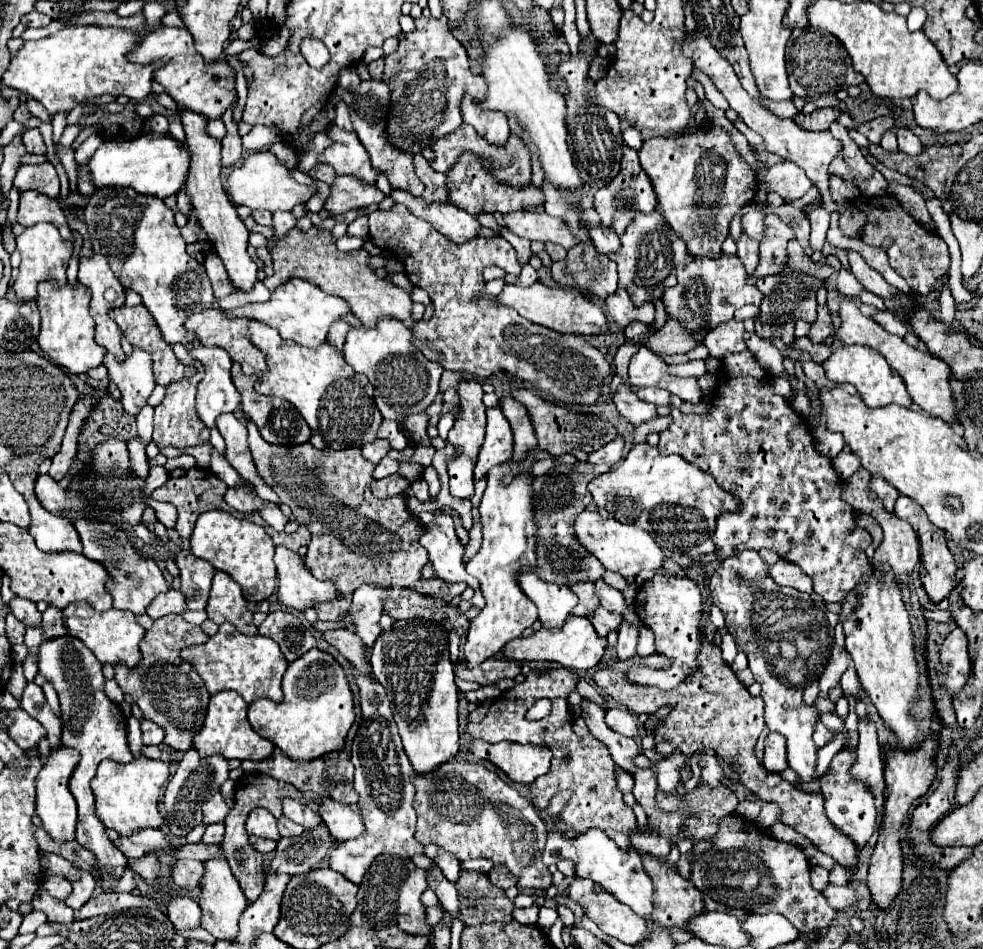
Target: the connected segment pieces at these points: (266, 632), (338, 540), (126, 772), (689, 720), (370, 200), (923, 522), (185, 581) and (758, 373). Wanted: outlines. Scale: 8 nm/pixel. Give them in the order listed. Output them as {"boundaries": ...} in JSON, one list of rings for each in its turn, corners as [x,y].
{"boundaries":[[[[271,611],[259,625],[259,635],[277,641],[287,661],[295,661],[309,649],[317,647],[309,625],[291,611]]],[[[247,421],[247,429],[249,429],[249,449],[253,453],[257,473],[279,495],[281,503],[291,507],[295,521],[299,525],[305,525],[311,531],[311,543],[305,555],[305,565],[311,569],[311,573],[317,579],[333,579],[339,593],[343,595],[353,593],[363,583],[377,583],[385,587],[399,585],[425,595],[441,597],[443,601],[451,601],[453,597],[465,591],[465,585],[461,583],[447,583],[447,581],[441,581],[439,577],[425,579],[421,575],[423,567],[427,565],[427,553],[419,545],[419,537],[425,531],[425,525],[421,525],[409,511],[405,493],[399,493],[387,499],[377,499],[371,493],[375,465],[369,465],[369,461],[365,461],[361,449],[357,447],[347,447],[341,451],[327,449],[327,447],[315,449],[311,443],[281,447],[281,445],[267,443],[251,421]]],[[[141,757],[125,765],[115,761],[101,761],[97,775],[91,781],[99,819],[105,823],[105,827],[115,829],[121,837],[129,837],[139,829],[161,827],[163,817],[159,813],[159,795],[167,779],[169,779],[169,769],[159,759]]],[[[703,641],[703,647],[697,655],[701,669],[693,675],[689,675],[685,681],[681,681],[673,691],[663,691],[657,687],[641,687],[627,681],[625,673],[631,667],[629,661],[617,661],[609,669],[601,669],[593,675],[595,683],[617,703],[625,705],[633,713],[655,713],[661,705],[673,705],[673,711],[667,715],[665,721],[655,731],[657,747],[655,751],[661,755],[669,755],[671,749],[681,749],[686,760],[701,749],[711,747],[719,757],[723,757],[729,763],[735,763],[733,769],[737,771],[741,783],[753,791],[757,797],[765,801],[775,801],[781,807],[781,821],[789,827],[793,827],[797,833],[805,835],[821,853],[831,855],[841,863],[847,871],[855,873],[859,863],[859,851],[857,845],[853,845],[853,839],[845,833],[839,833],[837,827],[825,817],[823,809],[823,797],[819,793],[803,793],[801,789],[793,787],[789,781],[783,781],[777,773],[765,771],[757,757],[753,755],[753,747],[765,729],[763,721],[763,699],[755,699],[747,687],[737,679],[733,669],[723,661],[721,649],[715,645],[709,645]]],[[[335,177],[329,189],[331,191],[323,203],[323,209],[327,209],[331,217],[343,215],[351,209],[381,203],[385,199],[385,195],[375,185],[363,185],[355,177]]],[[[901,495],[901,497],[897,499],[897,503],[895,503],[895,515],[897,515],[899,519],[907,519],[907,521],[913,525],[915,533],[919,535],[919,545],[921,545],[921,571],[919,571],[919,575],[921,575],[921,583],[923,583],[927,595],[931,597],[931,601],[933,601],[933,603],[939,603],[939,601],[941,601],[943,597],[947,597],[947,595],[951,593],[951,589],[955,587],[955,571],[957,571],[955,559],[953,559],[953,555],[951,555],[951,551],[949,551],[949,547],[947,547],[947,541],[945,541],[945,533],[943,533],[941,529],[937,529],[937,527],[927,519],[925,511],[919,509],[919,505],[917,505],[913,499],[905,497],[905,495]]],[[[181,551],[175,559],[181,571],[181,591],[187,599],[187,609],[205,609],[209,601],[209,589],[213,579],[213,565],[203,559],[195,559],[191,551]]],[[[749,351],[729,353],[725,359],[721,359],[719,387],[717,387],[717,393],[715,393],[715,399],[713,399],[713,407],[711,407],[711,411],[709,411],[707,415],[695,415],[695,413],[693,413],[693,415],[683,415],[681,411],[675,409],[675,411],[671,411],[671,417],[673,417],[671,425],[669,425],[665,431],[659,433],[659,437],[661,437],[661,441],[659,441],[659,451],[661,451],[663,455],[677,453],[677,455],[685,457],[687,461],[691,461],[693,465],[697,465],[701,471],[709,473],[709,475],[717,481],[717,485],[719,485],[721,489],[733,493],[733,497],[739,499],[739,509],[737,509],[737,511],[733,511],[733,513],[721,513],[721,517],[717,519],[719,525],[717,525],[717,529],[715,529],[713,543],[715,543],[715,553],[717,553],[717,557],[719,557],[721,561],[727,559],[727,557],[733,557],[733,555],[737,555],[739,551],[745,551],[745,549],[755,549],[755,551],[759,551],[759,549],[763,549],[763,547],[773,549],[773,551],[779,553],[781,559],[799,565],[799,567],[813,579],[813,591],[815,591],[817,595],[821,595],[825,603],[831,603],[831,601],[841,603],[841,601],[847,597],[847,593],[851,593],[861,581],[865,581],[865,577],[871,577],[873,567],[871,567],[871,563],[869,563],[867,557],[865,557],[865,549],[867,549],[869,543],[871,543],[871,535],[869,535],[865,529],[857,531],[855,513],[853,513],[853,509],[841,499],[841,479],[839,479],[837,473],[835,473],[835,469],[833,469],[833,465],[831,465],[831,459],[815,451],[815,447],[813,447],[813,437],[811,437],[811,433],[809,433],[809,427],[807,427],[807,423],[791,409],[791,403],[789,403],[785,397],[779,397],[779,395],[773,395],[773,393],[771,393],[769,373],[759,367],[759,363],[755,361],[753,353],[749,353]]]]}

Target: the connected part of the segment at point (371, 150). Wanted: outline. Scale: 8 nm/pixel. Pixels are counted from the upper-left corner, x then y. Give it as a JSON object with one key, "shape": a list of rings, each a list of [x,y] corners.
{"shape":[[[377,79],[361,81],[359,89],[353,93],[353,99],[355,99],[355,103],[349,107],[351,119],[353,119],[353,125],[355,125],[355,131],[357,131],[357,137],[359,137],[361,145],[367,149],[367,153],[371,157],[373,169],[377,169],[377,171],[381,171],[381,173],[387,175],[387,179],[391,183],[391,189],[407,191],[407,193],[413,193],[413,197],[421,197],[425,185],[415,175],[413,157],[409,153],[399,153],[385,139],[385,121],[383,121],[383,115],[387,115],[387,105],[389,105],[389,87],[387,87],[387,83],[377,81]]]}

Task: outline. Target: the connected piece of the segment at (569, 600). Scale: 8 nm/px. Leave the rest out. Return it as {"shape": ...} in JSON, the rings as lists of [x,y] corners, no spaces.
{"shape":[[[521,573],[519,585],[525,595],[537,605],[539,621],[545,629],[561,629],[561,625],[565,625],[577,603],[577,597],[569,587],[545,583],[535,573]]]}

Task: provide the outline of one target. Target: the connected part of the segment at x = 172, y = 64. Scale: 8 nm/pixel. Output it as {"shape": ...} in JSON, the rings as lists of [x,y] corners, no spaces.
{"shape":[[[161,25],[159,29],[143,35],[137,47],[129,51],[127,59],[133,63],[155,63],[155,61],[167,59],[167,65],[159,67],[153,73],[153,79],[161,83],[165,87],[165,93],[171,99],[175,99],[181,107],[191,109],[199,115],[205,115],[207,119],[221,117],[235,99],[235,71],[223,61],[205,65],[203,57],[195,51],[193,37],[189,37],[189,31],[183,27]]]}

